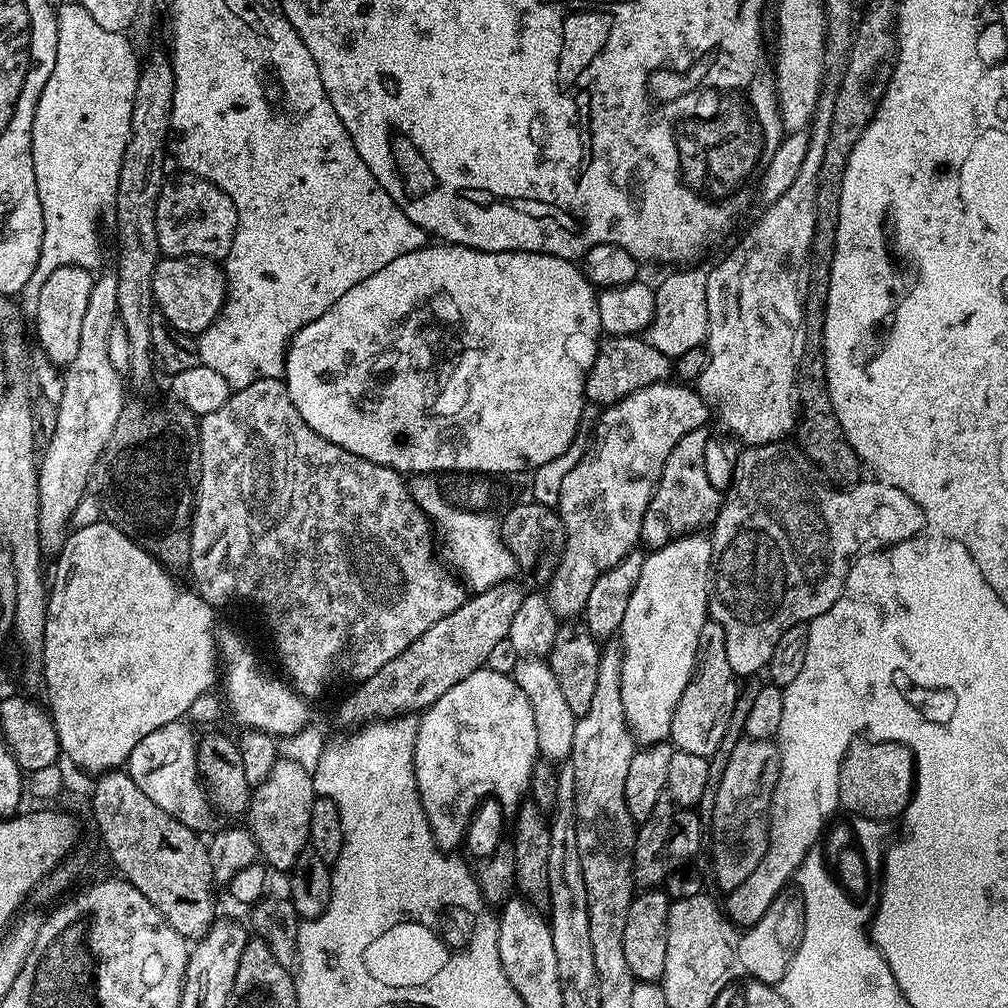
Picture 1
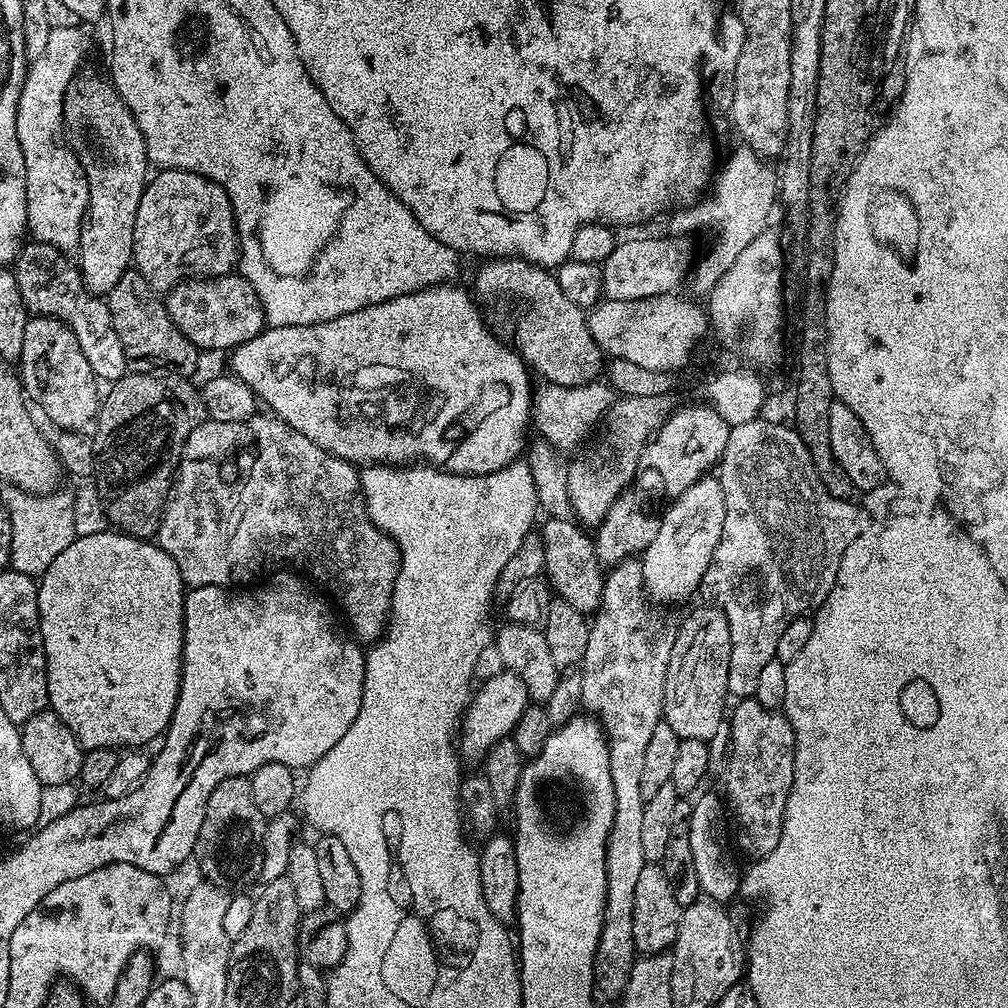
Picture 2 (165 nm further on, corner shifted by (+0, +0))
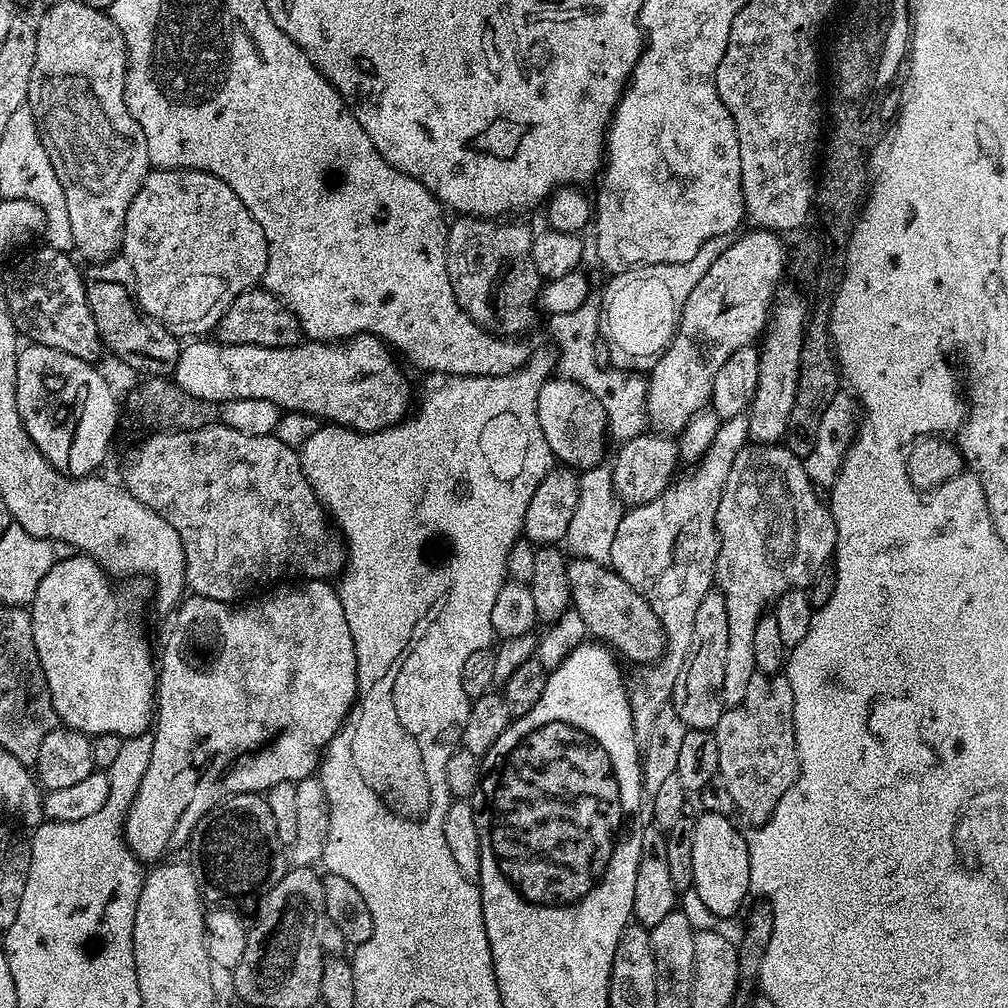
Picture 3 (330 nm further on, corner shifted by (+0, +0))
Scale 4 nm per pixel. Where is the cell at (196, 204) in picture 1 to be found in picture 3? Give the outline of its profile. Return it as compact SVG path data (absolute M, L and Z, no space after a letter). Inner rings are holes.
M162 168L149 171L138 194L134 194L134 202L130 202L130 210L126 210L122 255L134 270L136 300L141 312L164 324L178 338L204 338L230 310L230 302L238 294L263 281L268 243L254 214L242 206L242 198L222 178L209 172Z

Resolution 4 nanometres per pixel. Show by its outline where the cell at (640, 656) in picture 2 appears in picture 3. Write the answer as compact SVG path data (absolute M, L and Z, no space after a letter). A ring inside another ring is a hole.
M747 415L724 420L716 432L715 442L712 443L707 454L700 457L693 467L697 468L689 476L681 475L679 479L669 484L667 490L658 498L654 498L654 502L629 507L618 522L607 563L613 572L617 572L626 582L630 582L630 586L634 586L634 590L638 590L638 594L642 594L646 602L650 602L666 634L664 655L653 664L637 667L636 677L633 680L631 677L626 684L637 741L648 741L650 730L653 729L658 714L663 708L669 707L674 682L684 665L684 656L690 650L690 638L694 638L694 614L698 614L698 605L701 604L702 598L706 598L706 594L713 591L716 559L720 549L720 535L716 529L718 502L722 502L722 490L726 486L726 478L730 478L730 468L734 466L734 458L748 443Z

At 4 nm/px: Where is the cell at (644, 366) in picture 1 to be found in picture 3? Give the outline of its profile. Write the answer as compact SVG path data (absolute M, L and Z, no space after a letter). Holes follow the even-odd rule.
M460 214L455 219L448 225L448 273L458 306L462 306L464 313L485 332L503 334L508 338L524 334L520 332L526 331L536 320L538 297L542 292L542 278L532 257L533 237L500 236L497 221L492 218Z

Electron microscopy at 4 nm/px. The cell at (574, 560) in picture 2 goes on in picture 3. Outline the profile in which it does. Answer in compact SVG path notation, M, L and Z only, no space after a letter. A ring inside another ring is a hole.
M579 558L568 560L568 577L572 608L581 615L587 635L593 641L611 648L621 657L624 655L626 659L633 660L636 666L653 664L664 655L666 634L662 622L658 614L654 614L650 602L646 602L646 598L642 598L630 582L599 560Z

